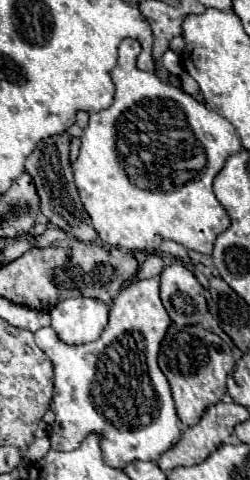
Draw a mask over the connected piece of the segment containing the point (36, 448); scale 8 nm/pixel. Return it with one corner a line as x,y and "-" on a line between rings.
47,437
35,439
35,441
29,445
29,449
23,453
23,461
25,461
25,463
35,463
35,461
43,459
47,451
49,451
49,439
47,439

